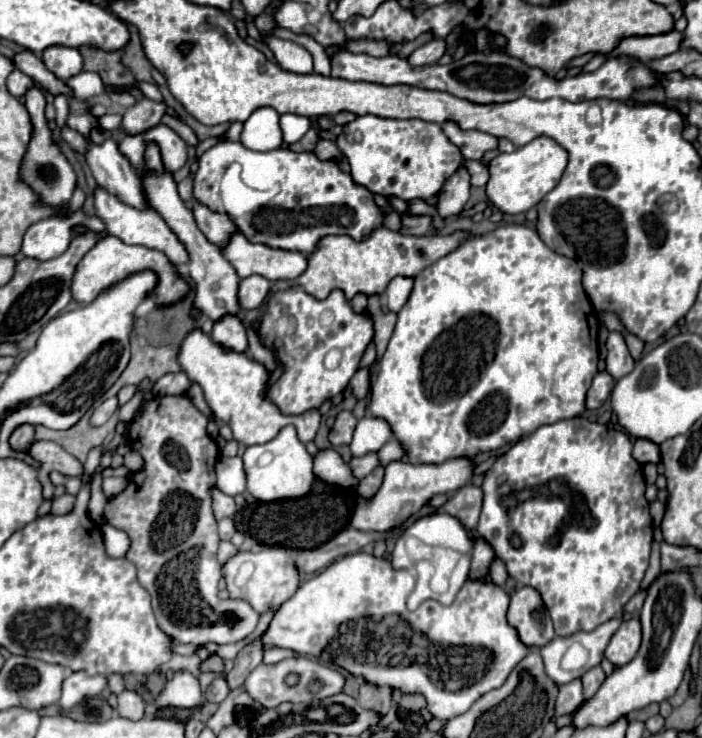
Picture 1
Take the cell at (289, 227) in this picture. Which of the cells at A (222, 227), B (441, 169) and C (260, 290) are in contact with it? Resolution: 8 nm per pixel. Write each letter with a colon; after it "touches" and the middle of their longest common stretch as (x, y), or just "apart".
A: touches (208, 207)
B: touches (362, 185)
C: apart

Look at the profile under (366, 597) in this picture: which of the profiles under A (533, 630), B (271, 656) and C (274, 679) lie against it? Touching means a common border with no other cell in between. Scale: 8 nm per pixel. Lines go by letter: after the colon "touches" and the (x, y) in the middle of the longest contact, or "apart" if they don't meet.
A: touches (515, 627)
B: touches (281, 648)
C: touches (341, 669)

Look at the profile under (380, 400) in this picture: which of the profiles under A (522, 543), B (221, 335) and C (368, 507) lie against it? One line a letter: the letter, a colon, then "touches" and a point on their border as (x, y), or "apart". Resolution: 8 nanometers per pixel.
A: touches (551, 423)
B: apart
C: touches (436, 463)

